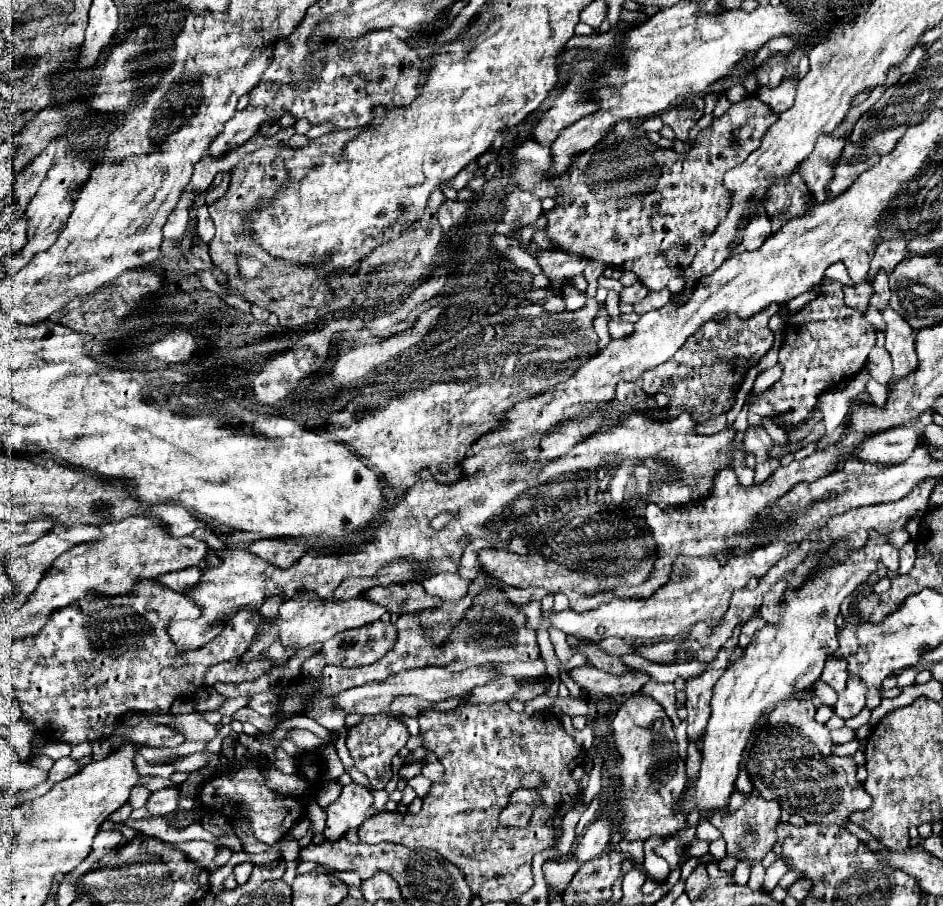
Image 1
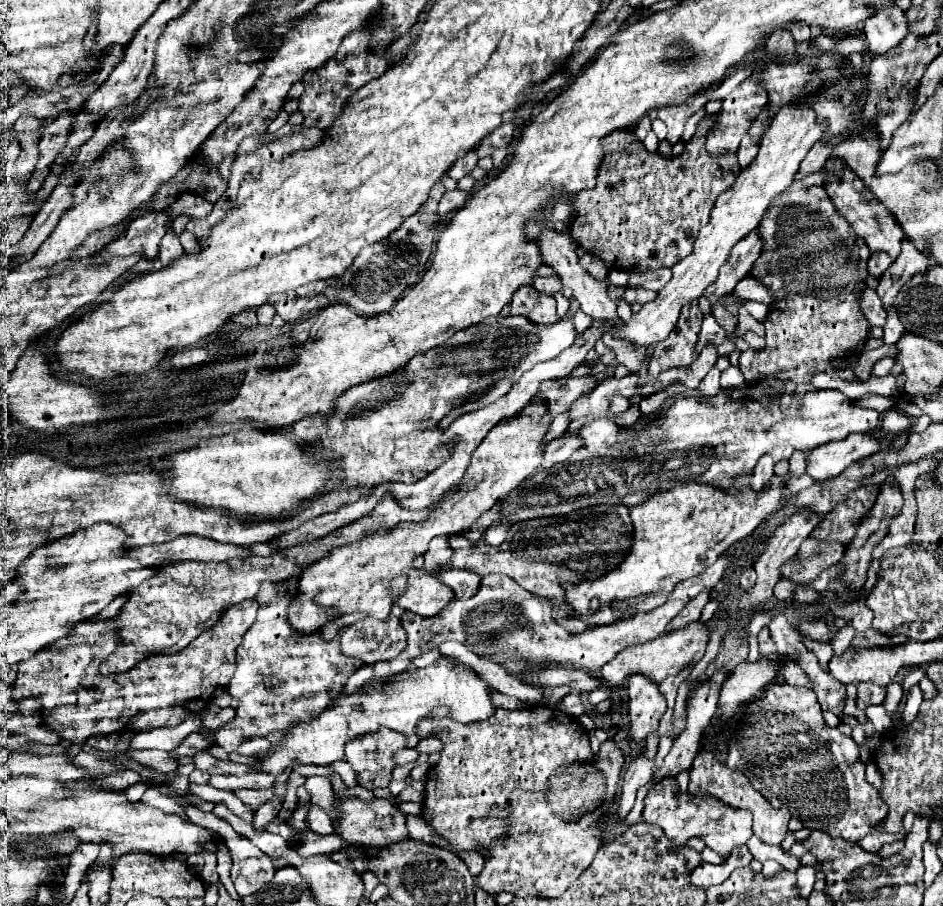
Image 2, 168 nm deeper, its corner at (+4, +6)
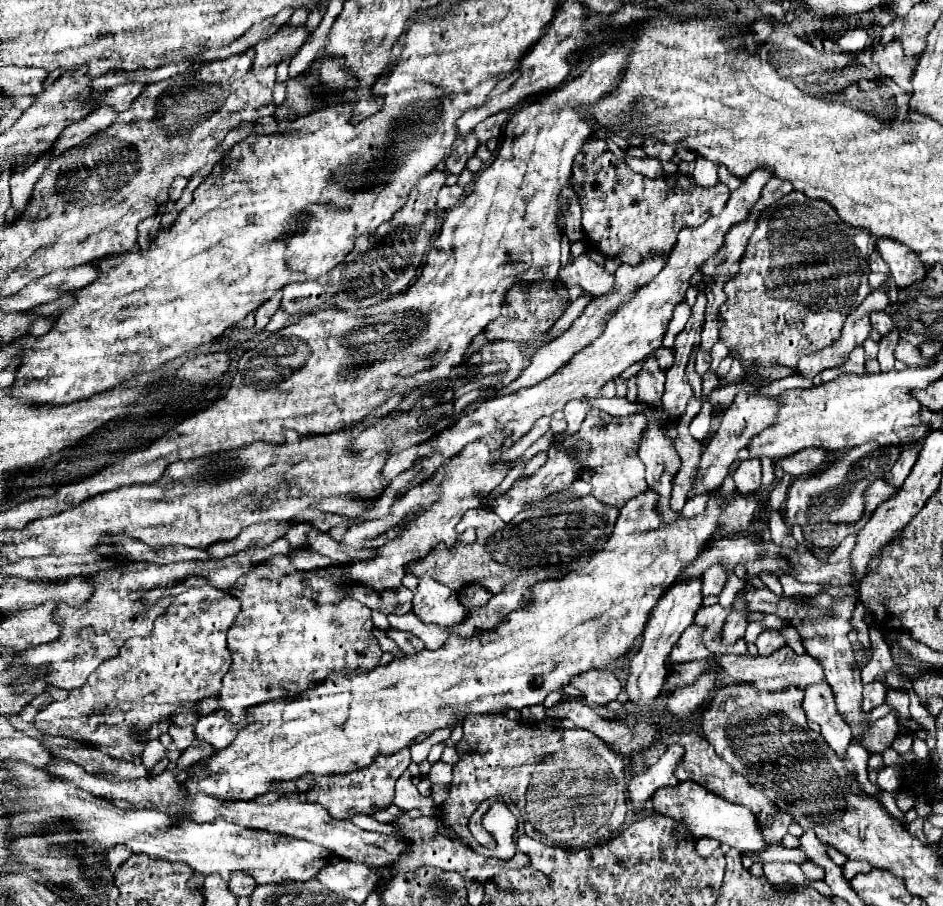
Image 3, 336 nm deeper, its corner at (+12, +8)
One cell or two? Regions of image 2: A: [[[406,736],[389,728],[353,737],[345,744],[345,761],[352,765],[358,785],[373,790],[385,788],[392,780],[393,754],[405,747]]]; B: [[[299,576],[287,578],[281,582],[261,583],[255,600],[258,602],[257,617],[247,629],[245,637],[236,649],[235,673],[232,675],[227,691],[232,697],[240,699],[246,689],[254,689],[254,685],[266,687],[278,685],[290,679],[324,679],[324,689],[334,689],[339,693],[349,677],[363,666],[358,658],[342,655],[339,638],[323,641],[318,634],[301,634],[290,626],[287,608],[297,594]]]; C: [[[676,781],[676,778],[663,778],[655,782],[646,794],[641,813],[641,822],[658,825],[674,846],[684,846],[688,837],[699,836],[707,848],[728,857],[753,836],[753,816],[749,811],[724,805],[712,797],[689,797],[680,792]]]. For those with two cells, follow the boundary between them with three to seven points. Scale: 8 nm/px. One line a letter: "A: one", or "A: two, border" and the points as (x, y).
A: one
B: one
C: one

